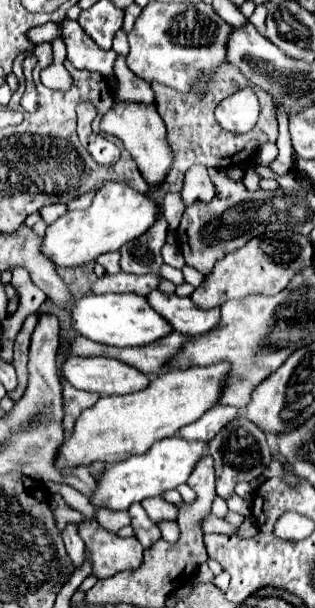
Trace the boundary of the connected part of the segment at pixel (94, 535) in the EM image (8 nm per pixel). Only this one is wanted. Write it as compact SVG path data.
M92 518L78 524L78 536L90 552L92 576L110 578L122 570L136 570L144 560L144 548L136 538L120 538L106 528L94 528Z

